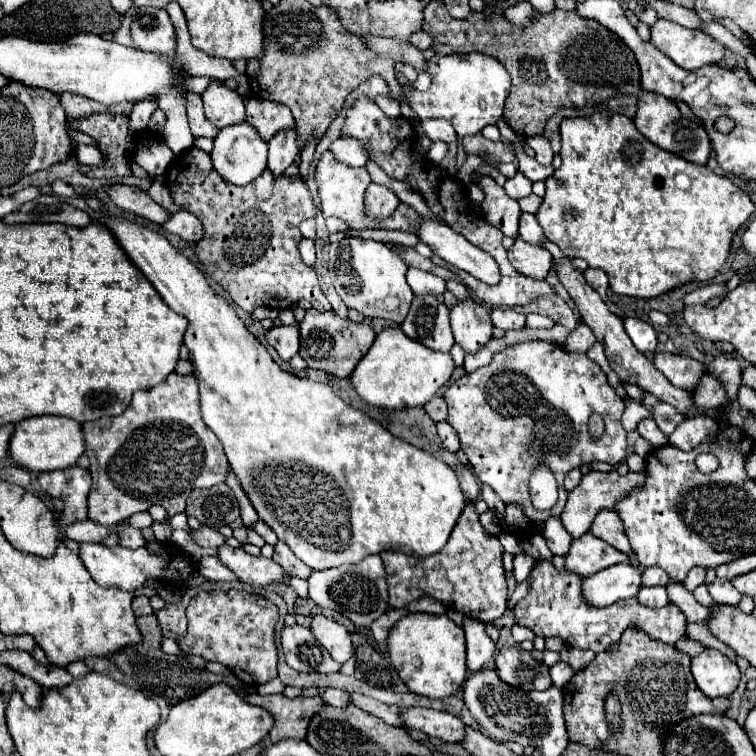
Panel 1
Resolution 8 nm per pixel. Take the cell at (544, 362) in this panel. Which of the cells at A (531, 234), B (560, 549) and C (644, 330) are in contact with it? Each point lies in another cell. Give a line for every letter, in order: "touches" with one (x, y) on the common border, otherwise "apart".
A: apart
B: touches (551, 517)
C: apart

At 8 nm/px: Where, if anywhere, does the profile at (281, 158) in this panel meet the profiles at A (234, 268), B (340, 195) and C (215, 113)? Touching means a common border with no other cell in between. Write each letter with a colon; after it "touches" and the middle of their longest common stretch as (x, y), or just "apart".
A: touches (273, 173)
B: apart
C: apart

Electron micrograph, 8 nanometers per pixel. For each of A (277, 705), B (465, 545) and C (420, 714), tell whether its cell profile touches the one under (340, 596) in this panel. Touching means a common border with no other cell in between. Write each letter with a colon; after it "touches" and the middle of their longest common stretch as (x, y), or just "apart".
A: apart
B: touches (385, 579)
C: apart

